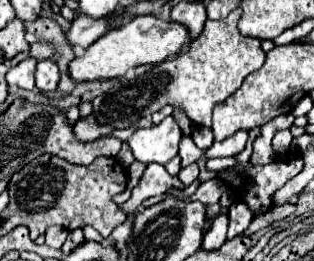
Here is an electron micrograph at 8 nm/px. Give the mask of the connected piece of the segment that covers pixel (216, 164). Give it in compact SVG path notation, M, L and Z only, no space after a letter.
M234 157L213 158L208 159L206 167L208 167L210 171L220 171L220 169L226 169L228 167L232 167L236 165L236 163L238 163L238 161L236 161Z

